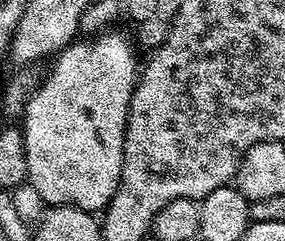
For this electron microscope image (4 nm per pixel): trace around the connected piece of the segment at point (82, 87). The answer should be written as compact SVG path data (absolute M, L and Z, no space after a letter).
M102 31L89 39L78 39L58 52L52 61L53 69L44 73L37 91L26 102L23 131L28 183L33 184L46 205L70 204L86 210L104 210L119 186L125 123L131 94L139 79L139 60L137 64L134 41L126 33L125 37L121 32L111 31Z

